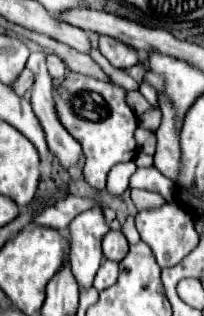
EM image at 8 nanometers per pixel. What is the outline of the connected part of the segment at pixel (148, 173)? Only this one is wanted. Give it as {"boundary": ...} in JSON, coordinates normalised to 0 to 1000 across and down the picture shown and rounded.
{"boundary":[[[765,525],[676,532],[637,563],[637,595],[696,595],[696,601],[775,608],[814,633],[863,633],[863,601],[853,601],[843,570],[804,563],[804,551]]]}

